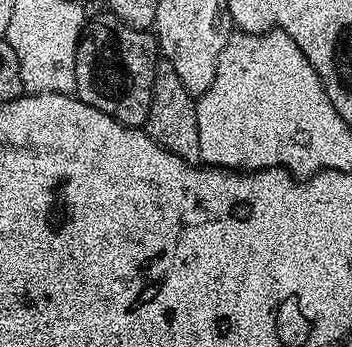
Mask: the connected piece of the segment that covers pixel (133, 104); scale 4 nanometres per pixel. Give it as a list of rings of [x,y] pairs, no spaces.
[[[87,24],[82,30],[76,51],[74,93],[84,103],[112,115],[125,125],[145,126],[152,103],[152,87],[158,74],[158,38],[144,29],[114,25]]]

